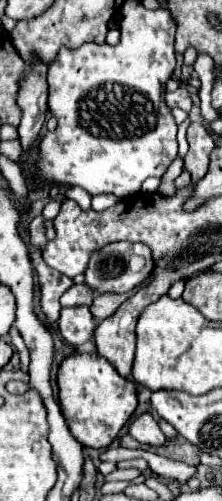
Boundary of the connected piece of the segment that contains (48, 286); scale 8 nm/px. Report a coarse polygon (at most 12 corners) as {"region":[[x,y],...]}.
{"region":[[29,244],[31,264],[41,286],[43,312],[55,322],[59,298],[73,280],[41,258],[41,250]]}

